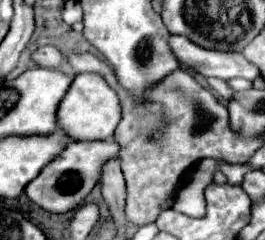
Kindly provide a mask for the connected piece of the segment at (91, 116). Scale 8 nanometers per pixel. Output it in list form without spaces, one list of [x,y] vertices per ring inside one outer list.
[[[98,73],[76,75],[70,91],[66,93],[58,109],[58,125],[64,127],[64,131],[76,141],[112,139],[120,119],[122,119],[122,107],[120,107],[118,93]]]

